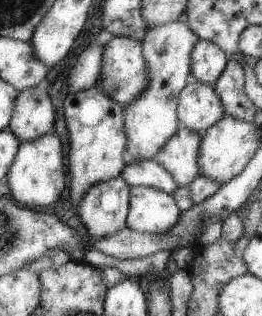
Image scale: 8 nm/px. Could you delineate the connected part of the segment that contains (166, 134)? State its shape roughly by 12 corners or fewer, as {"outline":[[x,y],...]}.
{"outline":[[145,30],[148,87],[122,109],[125,162],[152,159],[181,127],[197,36]]}

